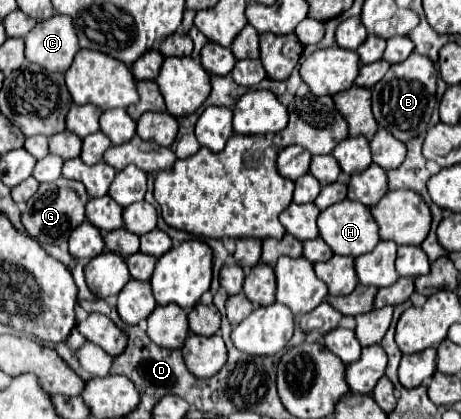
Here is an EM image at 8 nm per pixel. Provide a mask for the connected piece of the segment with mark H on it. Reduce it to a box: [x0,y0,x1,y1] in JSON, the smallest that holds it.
[317,199,381,257]

